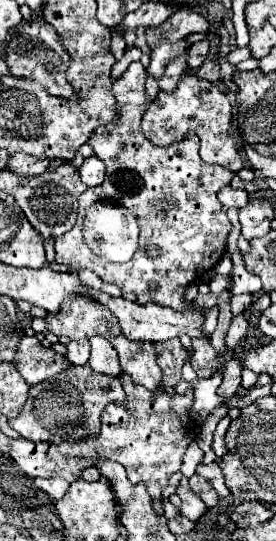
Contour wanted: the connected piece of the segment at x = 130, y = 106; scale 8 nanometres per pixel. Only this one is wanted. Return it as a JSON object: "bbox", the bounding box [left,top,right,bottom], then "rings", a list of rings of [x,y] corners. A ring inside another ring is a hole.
{"bbox":[55,62,235,310],"rings":[[[133,62],[127,72],[113,82],[119,118],[109,126],[101,126],[101,132],[93,132],[89,140],[95,154],[107,164],[107,176],[101,186],[89,188],[79,198],[81,206],[89,206],[89,202],[117,202],[117,206],[125,206],[125,210],[139,214],[139,252],[133,262],[125,262],[125,266],[97,258],[97,254],[85,246],[83,222],[79,220],[71,232],[55,238],[55,260],[75,270],[93,270],[101,280],[119,286],[121,292],[134,293],[138,304],[152,301],[159,306],[183,310],[187,286],[213,270],[225,254],[231,222],[225,214],[227,210],[217,200],[217,192],[227,186],[235,174],[223,166],[205,164],[199,158],[199,138],[195,132],[189,132],[179,144],[165,148],[151,144],[143,136],[141,118],[153,102],[145,92],[145,76],[147,72],[141,62]]]}

